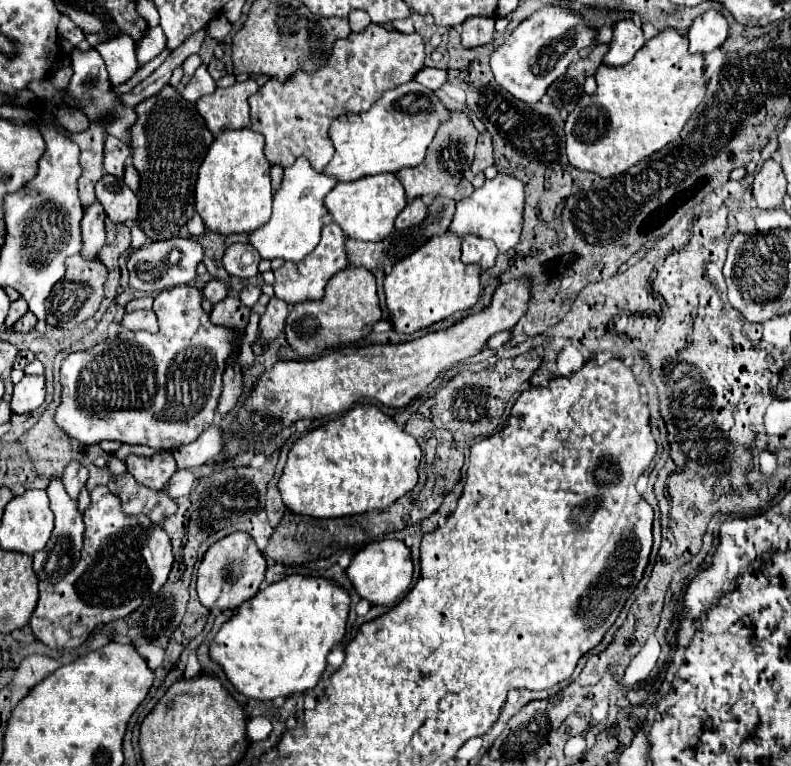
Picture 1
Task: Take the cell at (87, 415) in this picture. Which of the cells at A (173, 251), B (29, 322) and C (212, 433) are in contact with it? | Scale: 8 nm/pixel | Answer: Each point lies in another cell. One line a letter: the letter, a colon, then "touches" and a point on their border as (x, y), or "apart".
A: touches (170, 288)
B: apart
C: touches (194, 440)

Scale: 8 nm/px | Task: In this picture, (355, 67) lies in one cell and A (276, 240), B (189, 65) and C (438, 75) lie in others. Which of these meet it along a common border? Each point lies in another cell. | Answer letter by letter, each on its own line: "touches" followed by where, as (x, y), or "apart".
A: touches (306, 159)
B: apart
C: touches (418, 72)

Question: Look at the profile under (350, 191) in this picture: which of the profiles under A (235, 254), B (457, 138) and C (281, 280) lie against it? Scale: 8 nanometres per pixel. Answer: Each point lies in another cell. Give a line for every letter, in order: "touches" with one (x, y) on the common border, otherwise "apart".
A: apart
B: touches (402, 186)
C: touches (339, 226)

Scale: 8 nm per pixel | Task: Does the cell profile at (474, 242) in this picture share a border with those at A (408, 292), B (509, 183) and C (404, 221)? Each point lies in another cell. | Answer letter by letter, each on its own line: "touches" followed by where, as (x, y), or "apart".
A: touches (468, 263)
B: touches (484, 238)
C: apart

